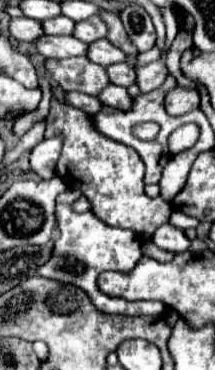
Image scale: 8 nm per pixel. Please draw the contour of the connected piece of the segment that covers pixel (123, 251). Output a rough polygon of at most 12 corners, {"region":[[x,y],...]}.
{"region":[[56,200],[54,250],[38,274],[82,288],[104,314],[160,316],[160,302],[110,298],[106,270],[132,270],[142,238]]}

